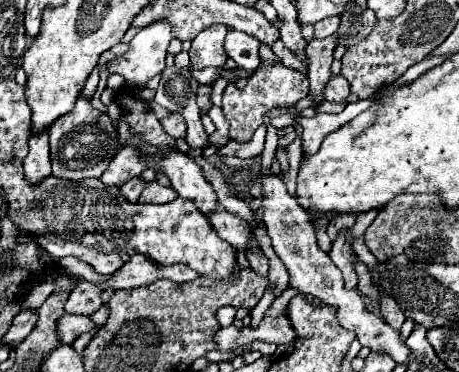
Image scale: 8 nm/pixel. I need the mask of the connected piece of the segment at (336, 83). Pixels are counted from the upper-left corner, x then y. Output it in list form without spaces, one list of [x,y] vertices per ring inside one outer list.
[[[330,76],[330,82],[326,86],[326,100],[328,102],[340,102],[340,104],[344,104],[348,96],[350,96],[348,80],[342,78],[342,76]]]

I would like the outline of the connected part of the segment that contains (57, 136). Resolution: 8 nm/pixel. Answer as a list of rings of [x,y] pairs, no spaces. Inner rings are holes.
[[[80,96],[74,110],[58,118],[50,126],[50,158],[52,158],[52,174],[66,180],[84,180],[84,178],[100,178],[108,168],[112,156],[118,152],[118,132],[112,124],[108,112],[100,112],[92,106],[90,98]]]

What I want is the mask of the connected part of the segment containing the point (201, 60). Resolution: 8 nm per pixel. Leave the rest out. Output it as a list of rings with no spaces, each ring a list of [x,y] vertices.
[[[210,26],[208,30],[202,30],[202,34],[192,40],[192,46],[188,50],[190,68],[204,70],[208,66],[224,66],[228,60],[224,52],[224,36],[226,26]]]

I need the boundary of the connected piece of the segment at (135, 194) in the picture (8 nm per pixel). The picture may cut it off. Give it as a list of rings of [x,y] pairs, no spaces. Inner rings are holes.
[[[136,176],[136,178],[128,180],[128,182],[124,182],[124,186],[122,186],[122,194],[128,198],[128,202],[138,202],[138,198],[140,198],[144,186],[148,186],[148,182],[142,180],[140,176]]]

